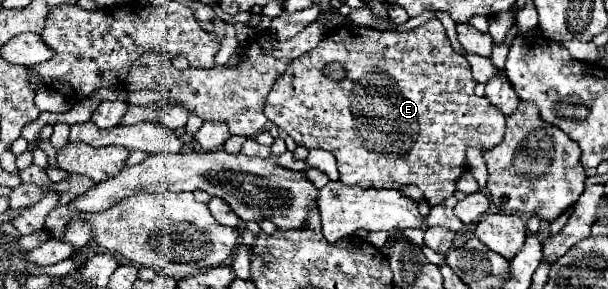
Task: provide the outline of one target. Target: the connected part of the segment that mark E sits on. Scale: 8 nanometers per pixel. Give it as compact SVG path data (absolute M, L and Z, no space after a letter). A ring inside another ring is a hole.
M432 18L428 22L424 22L422 26L414 28L414 30L408 30L408 32L378 32L378 30L372 30L372 28L358 28L358 26L342 26L336 34L330 34L326 36L314 50L306 52L304 56L292 60L292 64L288 64L284 76L276 82L274 90L268 94L266 98L266 106L264 106L264 114L266 118L276 124L278 128L282 128L298 146L306 146L308 150L312 148L322 148L322 150L328 150L330 154L334 154L336 158L336 164L338 164L338 172L340 172L340 182L346 184L346 186L360 186L360 188L404 188L408 184L414 184L418 186L428 204L430 206L436 206L440 204L444 198L448 198L450 194L456 192L456 180L460 178L460 174L466 170L466 150L470 146L486 152L490 148L494 148L496 144L500 144L500 140L504 138L504 128L506 128L506 122L504 122L504 114L492 106L486 98L478 98L474 94L474 86L476 82L472 80L472 74L470 74L470 64L466 62L466 58L458 58L456 52L452 50L448 38L446 38L446 32L444 32L444 26ZM328 62L342 62L348 70L348 76L340 82L334 82L334 80L328 80L324 74L322 74L322 68L328 64Z

